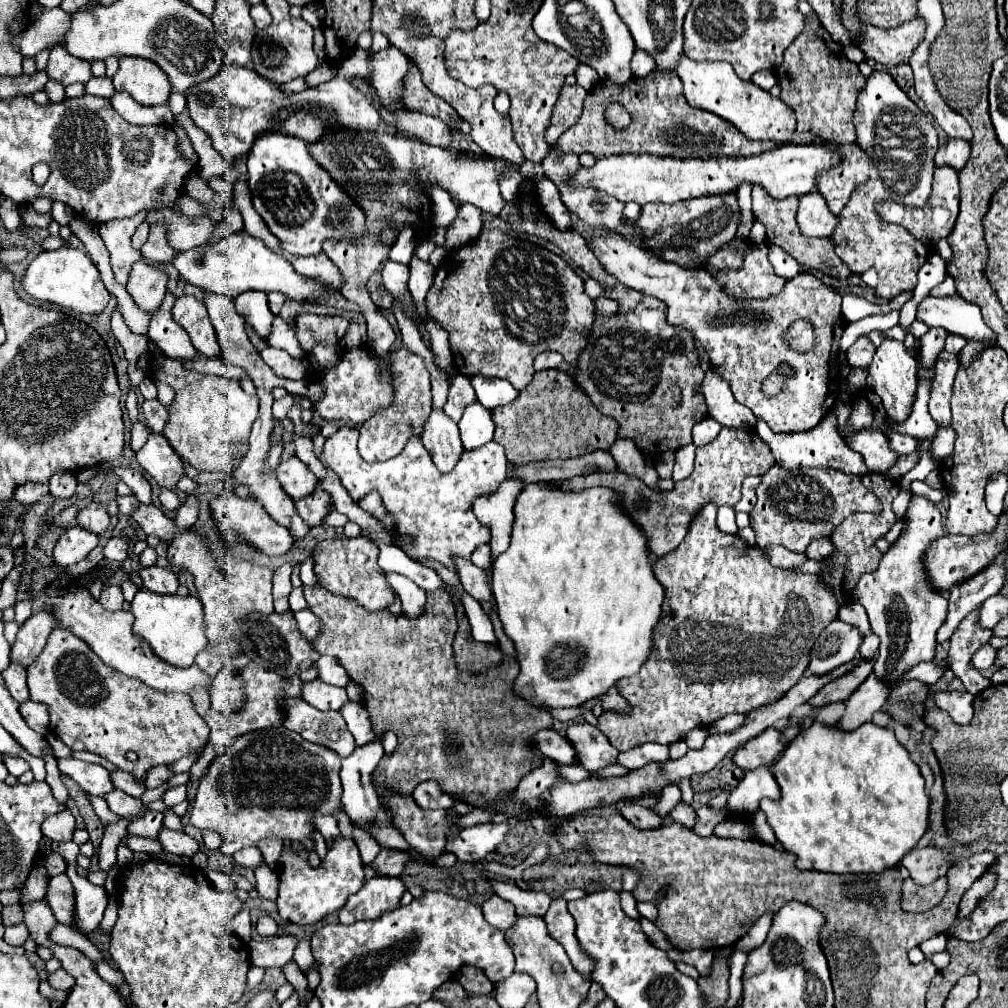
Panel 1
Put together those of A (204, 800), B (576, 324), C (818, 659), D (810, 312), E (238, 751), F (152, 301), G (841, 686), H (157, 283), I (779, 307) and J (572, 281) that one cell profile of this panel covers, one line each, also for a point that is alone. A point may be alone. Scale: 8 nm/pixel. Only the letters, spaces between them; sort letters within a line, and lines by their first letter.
A E
B J
C
D I
F H
G

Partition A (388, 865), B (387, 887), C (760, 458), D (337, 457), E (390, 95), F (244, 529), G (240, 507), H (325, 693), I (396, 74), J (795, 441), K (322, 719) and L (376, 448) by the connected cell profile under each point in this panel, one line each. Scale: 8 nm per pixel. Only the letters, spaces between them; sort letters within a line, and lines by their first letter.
A
B
C
D
E I
F G
H
J
K
L

